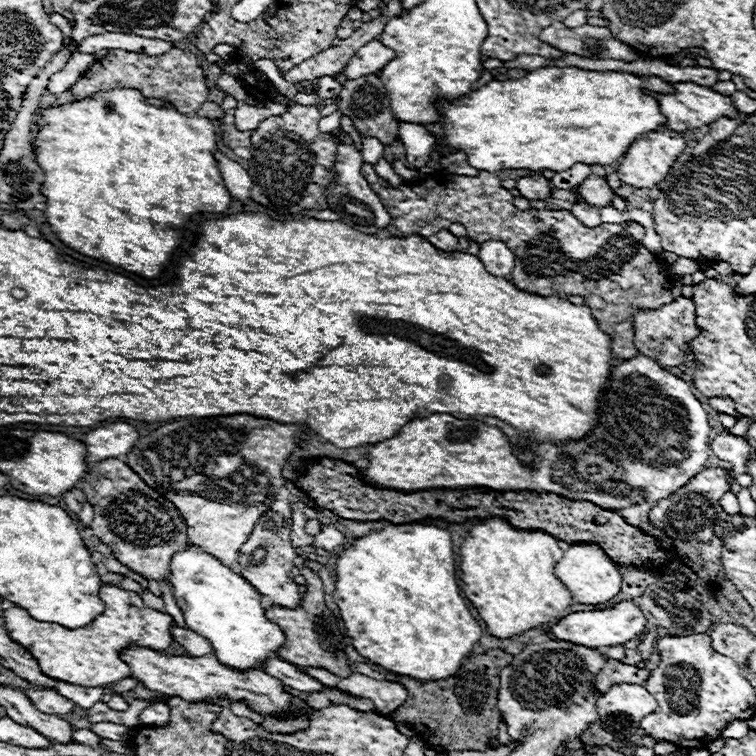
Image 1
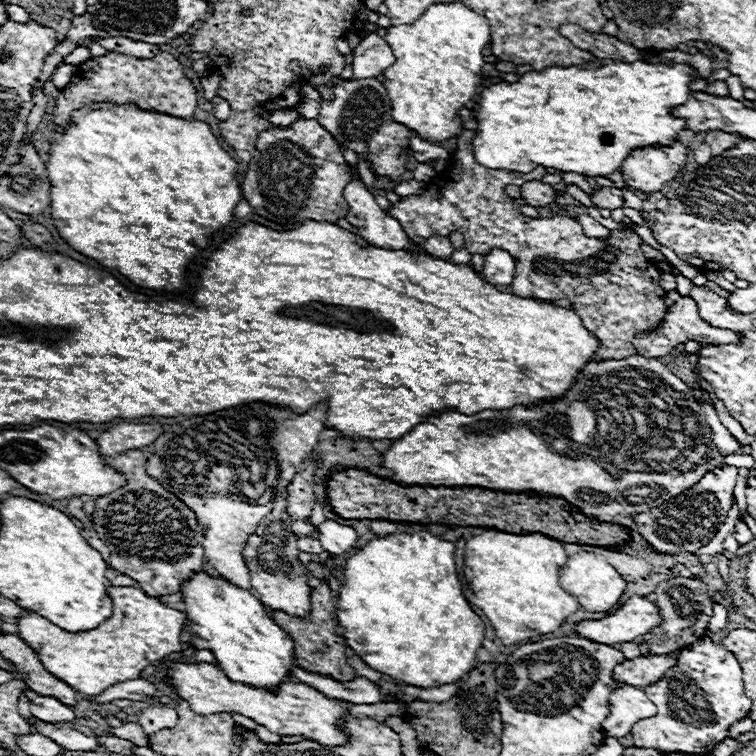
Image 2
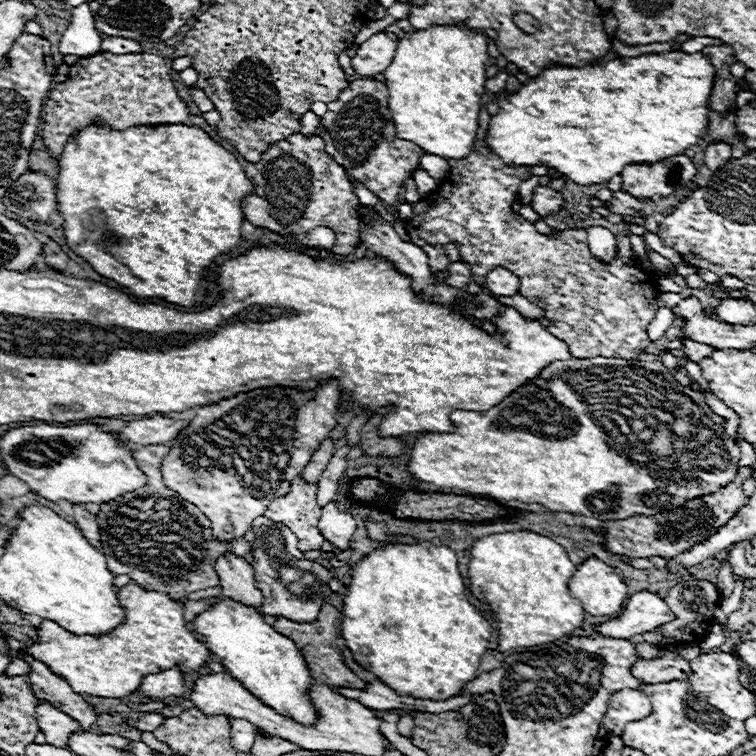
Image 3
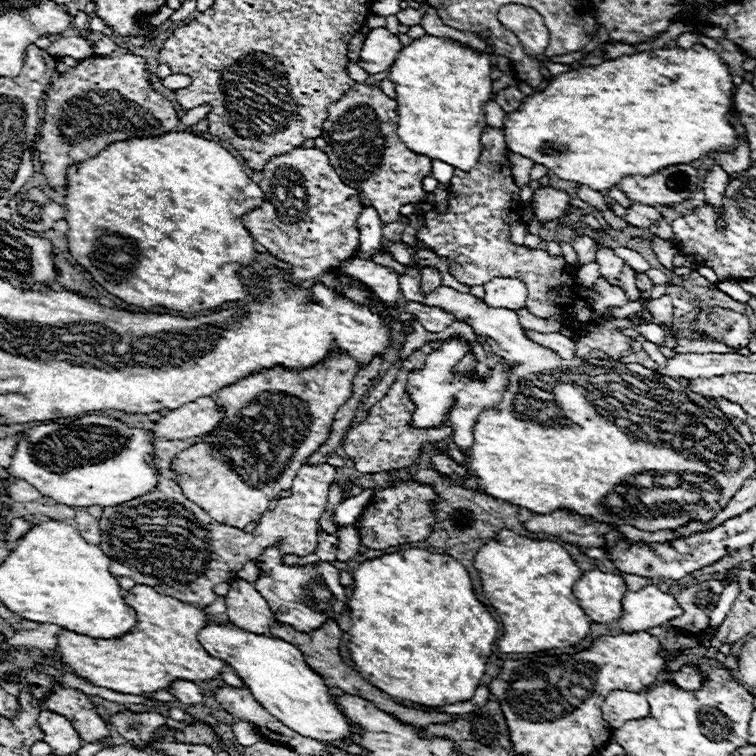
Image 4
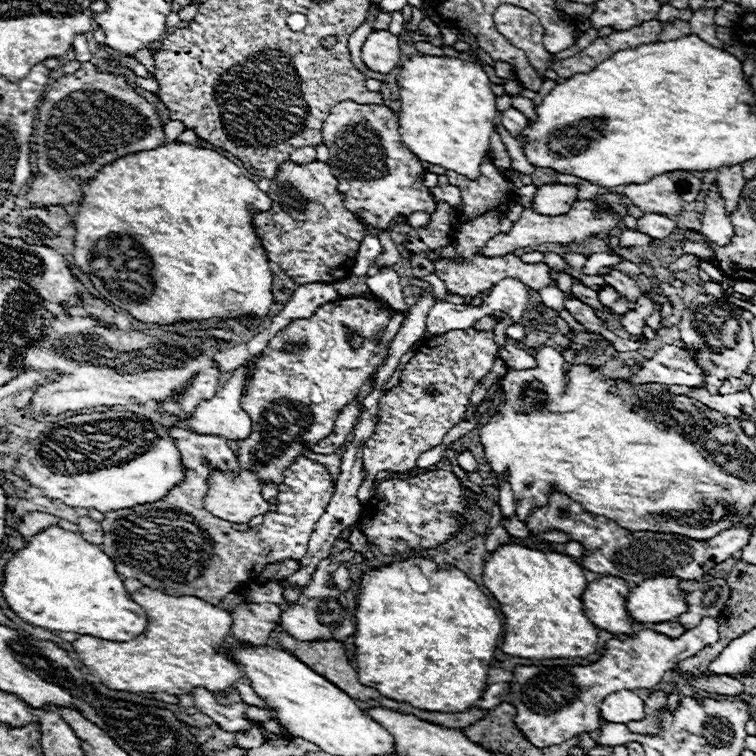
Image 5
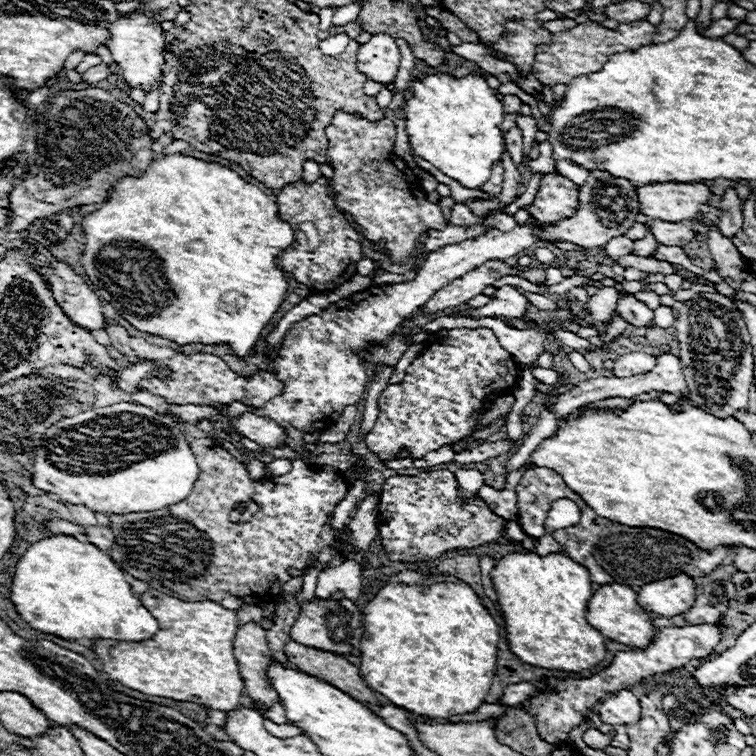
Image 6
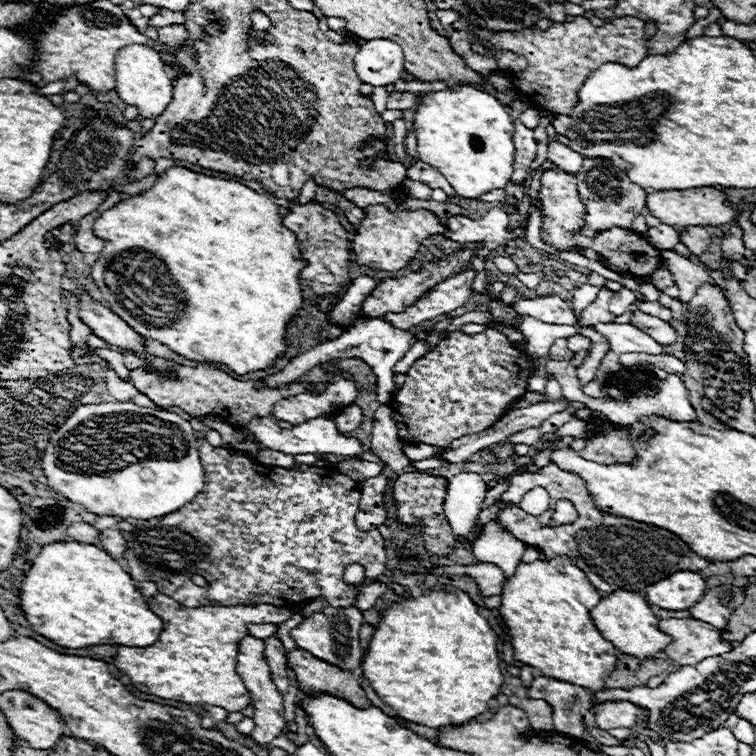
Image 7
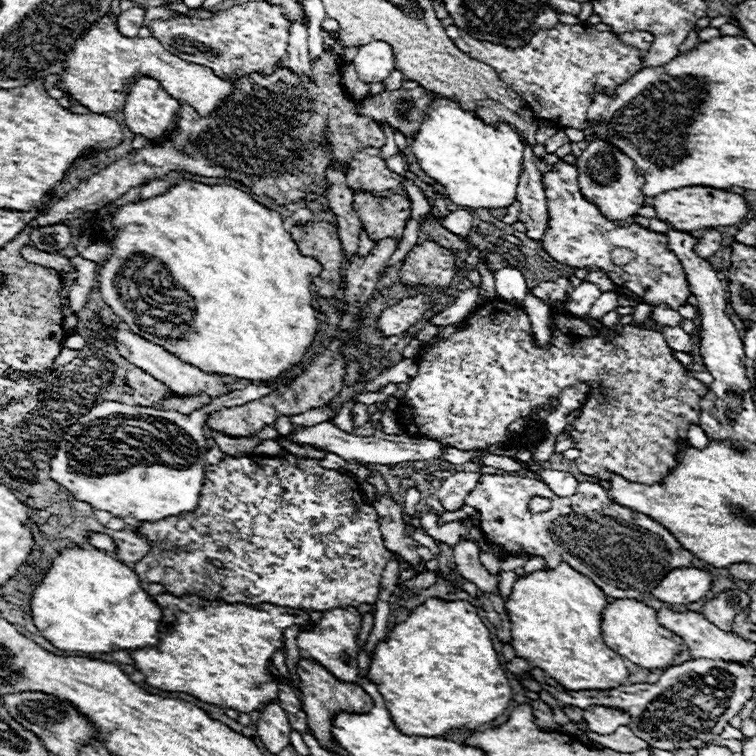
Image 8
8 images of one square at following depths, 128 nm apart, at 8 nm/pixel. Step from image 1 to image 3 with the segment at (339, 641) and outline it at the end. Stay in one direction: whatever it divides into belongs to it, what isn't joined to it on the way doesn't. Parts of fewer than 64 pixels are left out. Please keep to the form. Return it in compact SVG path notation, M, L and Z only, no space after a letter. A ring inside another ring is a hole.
M324 602L324 606L322 606L318 618L316 618L314 622L310 622L310 624L306 624L306 622L304 622L304 624L298 624L298 622L292 622L292 620L288 620L288 618L284 618L284 616L276 616L274 622L272 622L272 626L276 628L276 632L288 636L290 640L294 640L294 644L298 644L298 648L300 648L300 652L302 652L306 664L308 664L308 670L310 670L310 676L312 676L312 678L316 678L316 680L322 678L322 684L328 684L328 686L364 688L366 682L360 680L360 678L344 664L344 658L342 658L342 654L340 654L340 648L336 646L336 638L340 636L340 634L338 634L338 632L340 632L340 630L338 630L338 616L340 616L340 612L338 612L332 604Z

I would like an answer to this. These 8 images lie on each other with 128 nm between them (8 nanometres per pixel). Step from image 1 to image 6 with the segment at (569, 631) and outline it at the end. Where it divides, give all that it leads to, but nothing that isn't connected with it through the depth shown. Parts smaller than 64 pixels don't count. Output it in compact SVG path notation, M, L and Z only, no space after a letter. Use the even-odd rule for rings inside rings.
M690 576L664 578L652 584L644 584L638 592L638 604L658 616L678 616L686 612L696 600L696 584Z

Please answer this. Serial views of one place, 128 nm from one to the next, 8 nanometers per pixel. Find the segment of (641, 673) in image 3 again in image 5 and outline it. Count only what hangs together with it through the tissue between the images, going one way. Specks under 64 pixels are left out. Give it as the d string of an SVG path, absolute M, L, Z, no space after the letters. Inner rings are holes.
M698 676L698 678L690 678L688 684L694 686L696 690L716 692L716 694L724 694L724 696L736 696L736 694L744 692L744 686L730 676Z

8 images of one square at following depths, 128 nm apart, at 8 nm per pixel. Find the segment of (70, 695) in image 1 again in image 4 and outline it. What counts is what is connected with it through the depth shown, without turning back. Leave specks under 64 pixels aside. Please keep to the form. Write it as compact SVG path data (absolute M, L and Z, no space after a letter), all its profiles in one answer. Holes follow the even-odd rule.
M174 680L168 688L166 688L170 694L176 696L176 700L184 702L184 704L198 704L198 702L204 702L204 692L198 684L194 682L188 682L188 680Z

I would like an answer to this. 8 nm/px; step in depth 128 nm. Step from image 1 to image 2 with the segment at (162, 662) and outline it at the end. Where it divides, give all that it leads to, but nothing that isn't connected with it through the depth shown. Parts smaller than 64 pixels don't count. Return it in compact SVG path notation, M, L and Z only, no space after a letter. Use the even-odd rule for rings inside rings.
M176 662L168 666L168 674L164 676L164 682L170 684L176 690L176 694L184 698L196 714L202 716L210 712L230 712L230 714L238 712L266 726L274 734L282 734L282 736L302 734L304 738L312 738L326 746L338 746L348 742L346 734L340 730L340 716L346 714L342 702L332 700L322 692L308 688L306 684L296 684L286 680L276 690L256 688L250 684L232 682L216 664L206 664L206 662L200 664Z

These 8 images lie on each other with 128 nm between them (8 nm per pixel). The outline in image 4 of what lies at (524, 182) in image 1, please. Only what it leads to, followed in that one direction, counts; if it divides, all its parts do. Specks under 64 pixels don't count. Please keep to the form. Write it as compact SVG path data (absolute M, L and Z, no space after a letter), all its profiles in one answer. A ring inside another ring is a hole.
M550 186L534 190L532 210L540 220L544 220L544 222L554 220L554 218L562 216L568 208L570 208L570 196L566 192L550 188Z

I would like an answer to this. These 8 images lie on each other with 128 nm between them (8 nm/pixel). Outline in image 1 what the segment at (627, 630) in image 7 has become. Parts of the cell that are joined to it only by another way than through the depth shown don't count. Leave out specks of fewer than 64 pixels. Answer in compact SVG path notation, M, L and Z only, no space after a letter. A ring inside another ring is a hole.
M584 542L570 544L562 560L554 566L554 574L572 592L574 602L580 602L580 604L608 602L620 592L620 582L622 582L622 576L616 570L616 564L604 554L604 550L596 544L584 544Z

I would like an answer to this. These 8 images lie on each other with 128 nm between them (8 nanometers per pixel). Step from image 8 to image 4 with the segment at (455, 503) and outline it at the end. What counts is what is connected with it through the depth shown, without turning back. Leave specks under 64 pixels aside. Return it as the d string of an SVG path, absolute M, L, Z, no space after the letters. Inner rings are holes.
M446 340L438 350L430 352L426 356L426 364L422 370L412 370L408 374L408 392L418 390L418 394L408 394L414 402L416 410L412 414L412 426L414 428L436 428L440 424L446 424L452 428L452 440L460 450L466 450L472 446L472 426L480 412L496 408L496 404L502 400L502 394L506 392L510 384L510 370L512 366L494 366L484 378L460 378L460 374L454 374L452 368L468 354L468 344L462 340Z

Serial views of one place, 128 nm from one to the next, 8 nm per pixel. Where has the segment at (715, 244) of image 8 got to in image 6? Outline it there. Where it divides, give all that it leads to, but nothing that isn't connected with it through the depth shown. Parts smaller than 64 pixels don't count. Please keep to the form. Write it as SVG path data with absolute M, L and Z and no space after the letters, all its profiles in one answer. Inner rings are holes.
M650 220L646 224L650 226L656 242L658 244L666 244L666 246L684 246L696 236L696 232L692 230L690 222L666 224L664 220Z

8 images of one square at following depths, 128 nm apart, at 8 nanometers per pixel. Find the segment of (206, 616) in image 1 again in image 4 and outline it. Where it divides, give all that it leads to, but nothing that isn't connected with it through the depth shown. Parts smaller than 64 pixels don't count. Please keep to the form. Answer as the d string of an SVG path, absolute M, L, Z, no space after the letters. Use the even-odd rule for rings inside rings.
M208 622L198 632L198 640L210 656L220 658L234 668L236 676L240 676L252 696L294 732L320 742L348 738L350 722L332 704L328 686L324 686L324 680L304 662L304 654L294 644L274 636L246 632L230 622Z

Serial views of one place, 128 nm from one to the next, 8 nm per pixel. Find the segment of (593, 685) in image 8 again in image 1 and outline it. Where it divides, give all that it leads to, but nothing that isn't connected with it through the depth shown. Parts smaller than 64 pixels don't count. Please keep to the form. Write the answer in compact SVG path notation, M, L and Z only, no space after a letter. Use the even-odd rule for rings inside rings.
M496 516L480 520L470 528L470 534L464 538L460 546L460 570L464 582L462 590L478 610L480 618L486 622L488 634L496 638L512 638L530 628L536 628L538 624L560 620L568 612L572 596L566 590L566 586L554 576L554 566L562 558L562 554L564 550L560 550L558 540L552 534L540 530L520 530Z

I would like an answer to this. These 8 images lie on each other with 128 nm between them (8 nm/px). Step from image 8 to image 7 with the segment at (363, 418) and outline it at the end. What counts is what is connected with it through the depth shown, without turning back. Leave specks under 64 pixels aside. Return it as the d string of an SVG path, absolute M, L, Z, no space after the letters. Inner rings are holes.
M356 404L346 406L346 408L334 418L334 422L336 422L336 428L338 428L340 432L352 432L352 430L356 430L358 424L362 422L362 410L360 410Z

